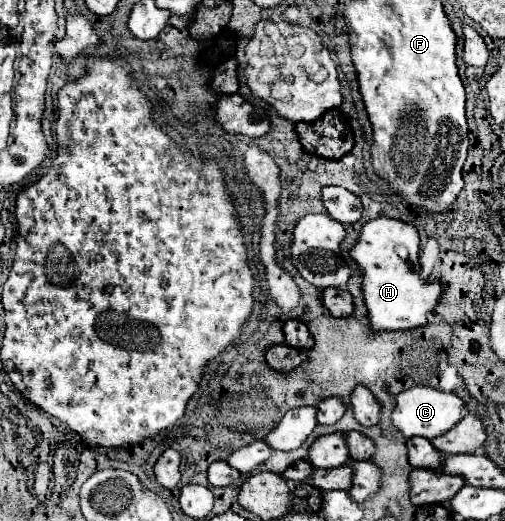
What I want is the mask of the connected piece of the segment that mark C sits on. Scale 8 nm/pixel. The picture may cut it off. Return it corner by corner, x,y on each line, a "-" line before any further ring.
415,385
397,395
395,409
391,413
391,425
397,431
401,431
401,435
405,435
407,439
409,437
433,439
455,427
463,419
463,415
465,415
465,403
455,393
445,393
439,389

